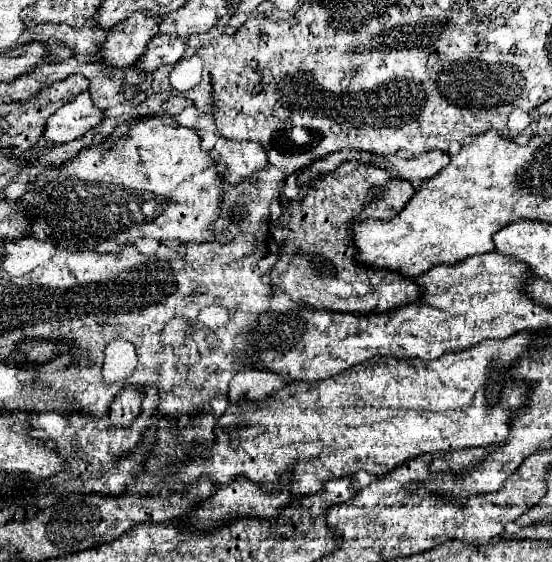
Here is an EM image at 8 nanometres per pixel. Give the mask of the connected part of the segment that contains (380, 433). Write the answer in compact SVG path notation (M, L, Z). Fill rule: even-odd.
M532 332L514 334L506 340L484 340L458 352L446 352L440 358L428 362L420 358L396 360L374 356L372 360L366 360L328 380L292 382L272 392L264 400L228 404L226 412L216 420L212 446L192 448L190 460L178 468L172 468L172 474L166 478L166 488L184 492L190 484L196 484L200 476L208 476L214 486L222 488L234 482L238 476L246 476L250 482L272 494L280 490L282 474L292 472L288 490L292 496L304 496L318 492L328 478L352 476L358 470L382 476L406 460L426 452L454 452L462 448L498 444L508 438L514 410L524 408L522 400L526 398L528 390L526 386L518 386L518 382L508 378L502 400L494 406L488 406L484 396L486 382L496 378L498 370L504 372L512 368L514 360L528 352L532 340L536 340Z

